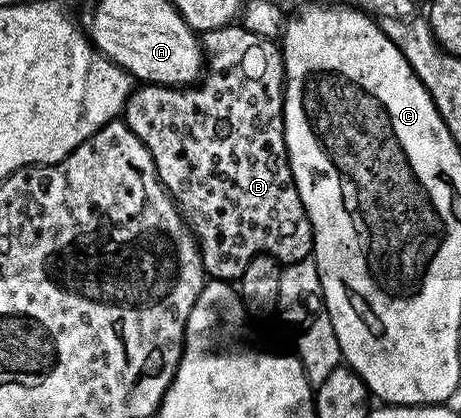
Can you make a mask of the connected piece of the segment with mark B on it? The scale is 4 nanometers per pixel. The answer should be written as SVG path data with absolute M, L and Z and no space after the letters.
M237 23L217 28L211 32L203 32L200 36L202 54L204 57L204 75L200 82L193 86L171 86L168 84L147 84L135 87L126 100L124 119L126 124L144 142L148 154L152 154L152 162L158 171L160 182L170 193L178 211L182 213L202 255L202 268L207 277L227 282L238 282L242 279L242 272L248 270L248 262L260 255L274 257L279 265L287 266L307 259L314 250L314 231L310 225L308 214L304 210L304 202L300 202L300 194L296 190L294 175L290 169L290 156L286 152L284 138L284 118L282 117L282 97L286 83L286 69L282 66L282 49L275 41L265 40L263 36L252 34Z

